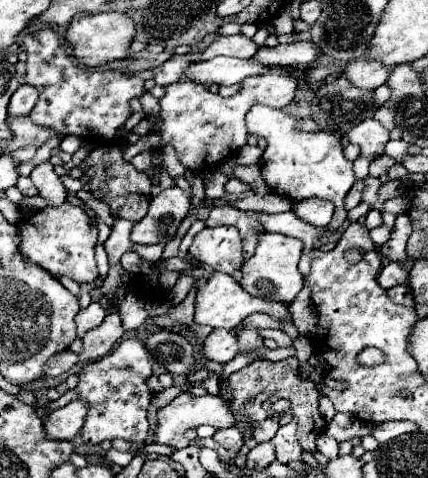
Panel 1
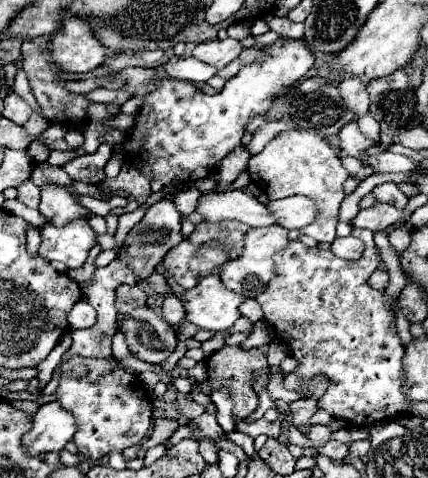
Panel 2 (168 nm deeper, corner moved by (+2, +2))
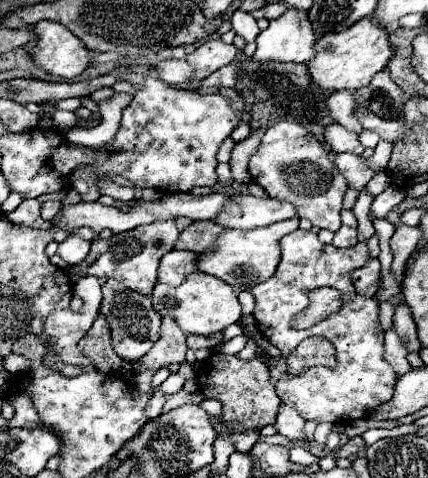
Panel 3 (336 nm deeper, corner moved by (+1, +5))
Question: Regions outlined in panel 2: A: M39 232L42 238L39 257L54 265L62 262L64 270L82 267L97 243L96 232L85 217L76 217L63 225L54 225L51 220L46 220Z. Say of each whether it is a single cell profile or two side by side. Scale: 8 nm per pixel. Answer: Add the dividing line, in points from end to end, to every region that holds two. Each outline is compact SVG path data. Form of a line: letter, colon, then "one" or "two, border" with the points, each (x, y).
A: one

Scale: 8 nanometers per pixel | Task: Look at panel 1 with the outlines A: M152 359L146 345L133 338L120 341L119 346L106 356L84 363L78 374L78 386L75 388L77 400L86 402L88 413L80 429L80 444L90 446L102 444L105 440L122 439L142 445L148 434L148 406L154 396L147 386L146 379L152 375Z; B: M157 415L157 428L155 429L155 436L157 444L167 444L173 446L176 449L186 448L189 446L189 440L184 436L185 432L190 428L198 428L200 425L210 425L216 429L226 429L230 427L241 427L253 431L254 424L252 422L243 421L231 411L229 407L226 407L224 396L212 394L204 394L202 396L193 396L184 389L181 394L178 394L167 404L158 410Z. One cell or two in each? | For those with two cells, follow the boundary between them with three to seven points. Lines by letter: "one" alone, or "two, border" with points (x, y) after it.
A: one
B: one

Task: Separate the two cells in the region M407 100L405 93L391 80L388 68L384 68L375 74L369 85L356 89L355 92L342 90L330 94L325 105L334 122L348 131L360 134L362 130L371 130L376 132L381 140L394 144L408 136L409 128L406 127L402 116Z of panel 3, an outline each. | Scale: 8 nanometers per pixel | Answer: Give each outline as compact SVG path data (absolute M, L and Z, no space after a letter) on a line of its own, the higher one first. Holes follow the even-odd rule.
M388 68L375 74L369 85L356 89L354 100L356 101L355 115L361 122L363 130L376 132L381 140L390 141L392 144L408 136L409 128L406 127L402 116L403 106L408 97L401 92L395 81L391 80Z
M342 90L330 94L325 105L335 123L352 133L362 132L361 122L355 115L354 91Z

